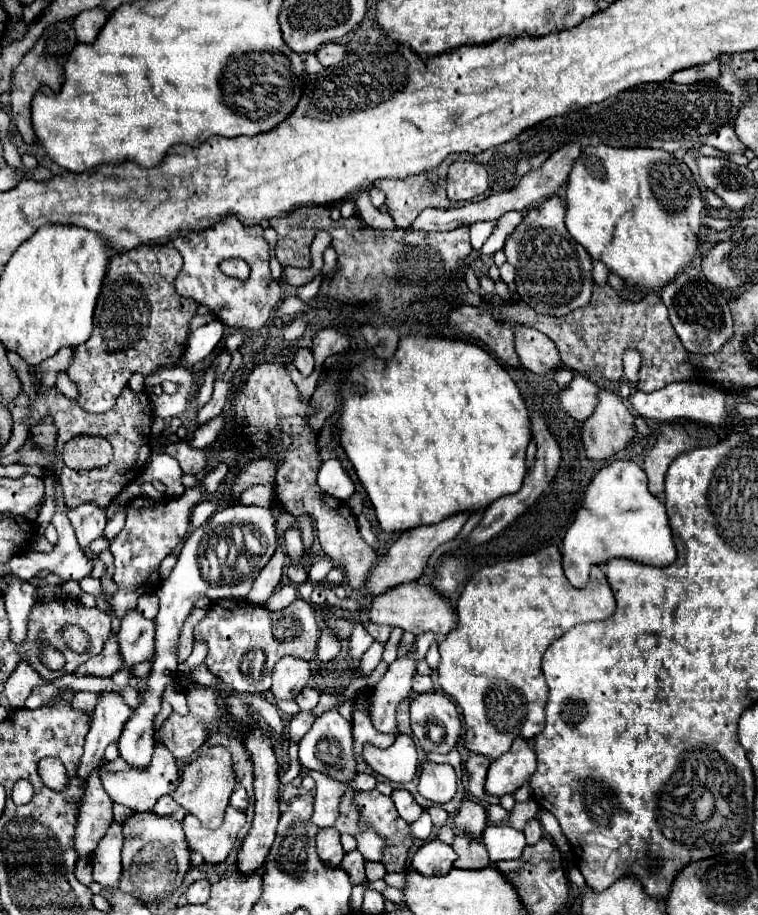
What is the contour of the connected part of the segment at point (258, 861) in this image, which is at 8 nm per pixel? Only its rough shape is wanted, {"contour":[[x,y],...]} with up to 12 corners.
{"contour":[[267,734],[245,746],[255,770],[255,818],[237,856],[241,872],[259,870],[279,822],[277,760]]}

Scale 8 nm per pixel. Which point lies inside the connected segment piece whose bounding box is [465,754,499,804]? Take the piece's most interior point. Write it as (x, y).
(477, 766)

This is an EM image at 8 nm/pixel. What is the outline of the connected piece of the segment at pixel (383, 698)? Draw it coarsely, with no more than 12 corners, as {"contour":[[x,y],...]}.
{"contour":[[415,636],[413,650],[373,688],[373,726],[397,732],[395,708],[409,696],[417,664],[437,640]]}

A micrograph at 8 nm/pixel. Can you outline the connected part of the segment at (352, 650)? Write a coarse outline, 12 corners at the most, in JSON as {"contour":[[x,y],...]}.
{"contour":[[361,624],[349,638],[349,656],[359,660],[373,638]]}

